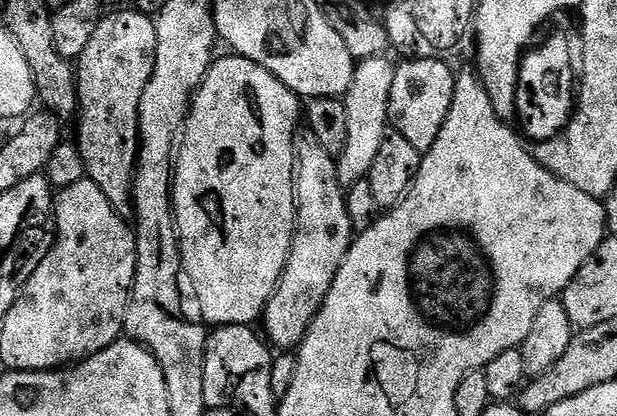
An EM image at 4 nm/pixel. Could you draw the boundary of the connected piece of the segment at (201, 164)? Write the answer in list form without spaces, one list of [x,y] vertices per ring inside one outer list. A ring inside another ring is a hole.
[[[241,56],[229,57],[219,57],[211,62],[206,79],[194,93],[194,101],[190,103],[190,113],[186,115],[186,124],[176,146],[176,161],[172,166],[172,205],[174,224],[178,231],[178,249],[182,252],[182,274],[185,281],[187,278],[191,288],[194,289],[194,298],[198,301],[198,310],[202,313],[203,323],[214,328],[250,326],[261,316],[262,309],[266,306],[266,311],[262,314],[262,322],[266,325],[265,337],[269,345],[274,348],[279,346],[277,348],[279,351],[290,352],[302,345],[316,312],[324,304],[324,296],[328,296],[328,288],[332,288],[332,280],[336,280],[336,272],[340,272],[340,264],[344,264],[344,256],[348,256],[356,231],[348,216],[344,187],[338,180],[338,163],[335,155],[324,152],[320,140],[316,140],[316,136],[312,136],[308,128],[302,128],[294,138],[294,129],[297,128],[298,122],[300,126],[300,119],[304,114],[304,106],[298,95],[293,94],[276,76],[272,76],[268,68]],[[294,154],[298,157],[298,179],[295,182]]]

